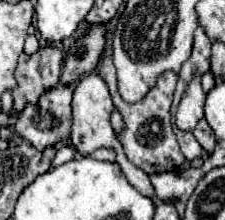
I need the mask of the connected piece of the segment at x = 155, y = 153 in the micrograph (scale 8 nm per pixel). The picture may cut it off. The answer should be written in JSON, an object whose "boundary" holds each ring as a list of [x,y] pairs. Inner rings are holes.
{"boundary":[[[106,56],[102,58],[99,65],[99,75],[109,84],[109,90],[111,90],[111,96],[113,96],[113,104],[123,114],[125,130],[119,134],[119,142],[123,144],[123,150],[125,150],[125,156],[129,158],[129,162],[135,164],[137,168],[145,170],[147,174],[177,170],[185,162],[185,156],[181,154],[177,138],[173,134],[171,114],[169,114],[173,92],[175,92],[175,84],[177,84],[177,74],[173,70],[163,72],[159,76],[159,80],[157,80],[157,84],[149,90],[149,94],[143,100],[139,100],[139,104],[127,104],[121,98],[112,57]]]}

